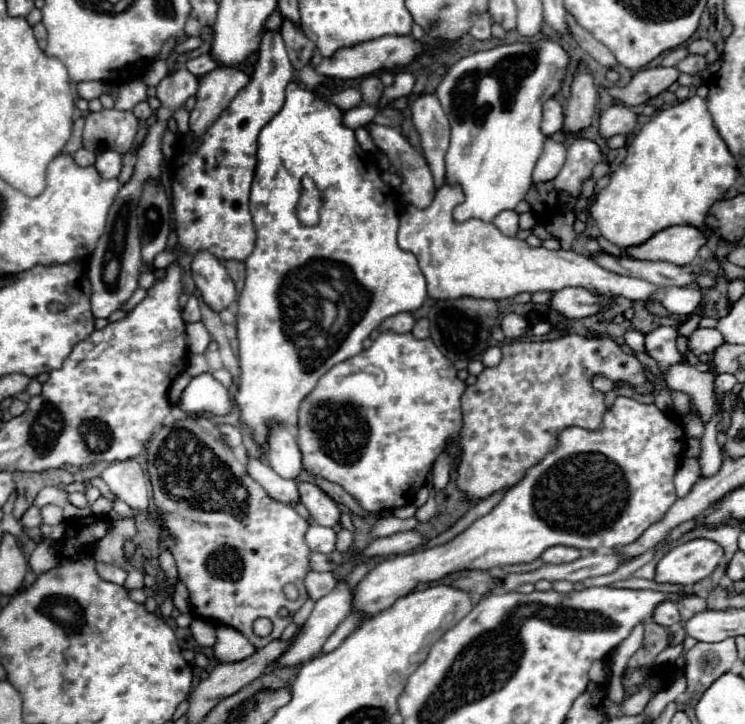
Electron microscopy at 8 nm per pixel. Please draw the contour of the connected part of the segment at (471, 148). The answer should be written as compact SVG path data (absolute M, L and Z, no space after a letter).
M534 40L526 44L500 44L486 52L458 60L440 86L436 96L450 120L450 148L446 152L446 184L460 184L464 202L454 208L454 222L478 218L492 222L502 210L514 210L532 186L532 170L542 154L546 136L540 132L542 104L552 98L564 80L568 54L554 40Z

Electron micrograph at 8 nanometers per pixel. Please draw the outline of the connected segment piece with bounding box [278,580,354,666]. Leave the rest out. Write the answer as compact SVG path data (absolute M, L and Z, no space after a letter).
M340 580L330 594L320 598L306 624L298 630L298 634L290 642L290 648L278 658L278 664L294 666L316 656L322 650L324 640L352 612L352 596L354 596L352 586Z

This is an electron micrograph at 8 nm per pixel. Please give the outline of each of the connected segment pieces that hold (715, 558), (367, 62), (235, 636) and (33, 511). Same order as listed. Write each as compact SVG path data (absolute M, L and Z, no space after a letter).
M688 540L684 544L674 546L670 552L662 556L662 560L656 564L654 582L668 582L680 586L696 584L698 580L714 572L722 556L724 550L714 540Z
M382 36L382 38L368 40L368 42L350 46L350 48L340 48L330 58L316 58L316 60L312 60L312 68L318 74L330 76L330 78L342 78L342 80L364 78L364 76L370 76L372 72L408 66L414 60L414 56L418 56L422 52L424 52L422 50L422 44L416 42L412 36Z
M218 626L216 628L216 644L214 644L214 658L218 662L240 662L254 654L254 646L234 628Z
M30 506L30 508L24 512L24 516L20 518L20 522L22 522L22 526L26 526L26 528L36 528L36 526L40 526L40 524L42 524L40 508L38 508L38 506Z

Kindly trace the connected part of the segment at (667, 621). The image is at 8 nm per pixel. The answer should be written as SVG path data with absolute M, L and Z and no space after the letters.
M666 600L666 602L662 602L662 604L656 606L652 620L656 624L664 626L664 628L670 628L670 626L680 624L680 612L678 612L678 608L676 608L676 604L672 600Z

